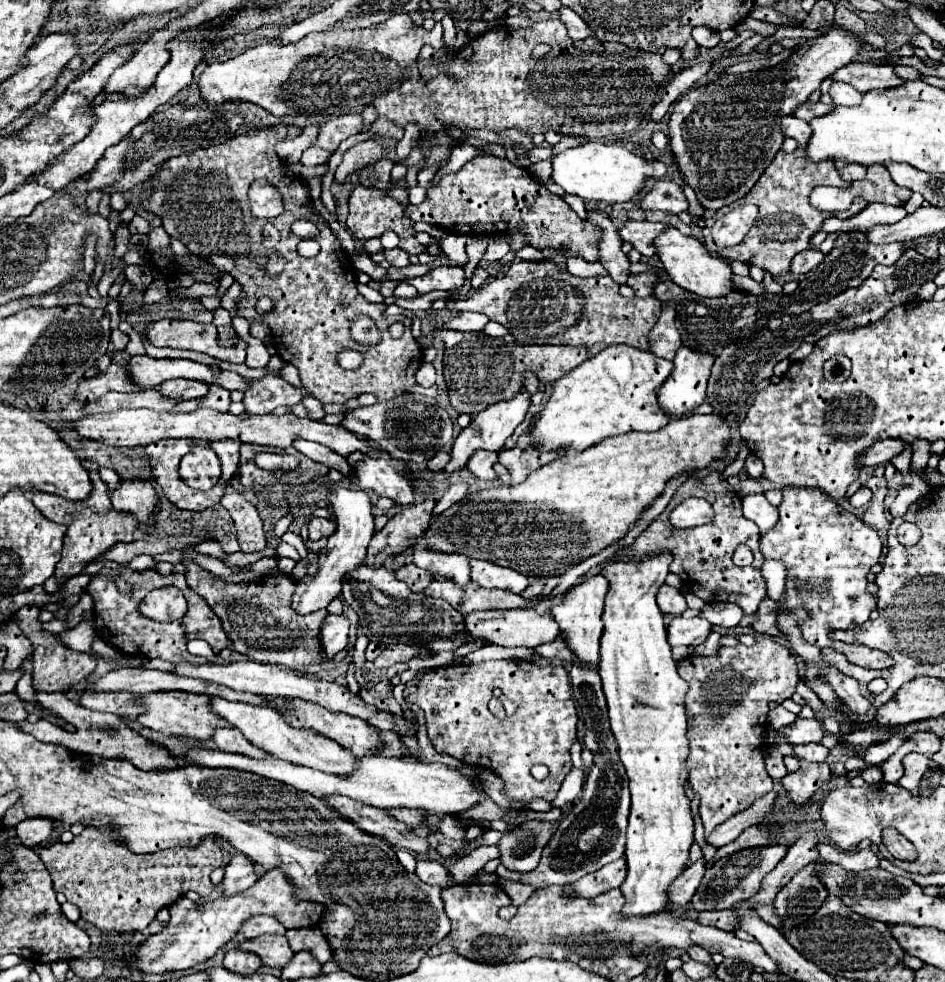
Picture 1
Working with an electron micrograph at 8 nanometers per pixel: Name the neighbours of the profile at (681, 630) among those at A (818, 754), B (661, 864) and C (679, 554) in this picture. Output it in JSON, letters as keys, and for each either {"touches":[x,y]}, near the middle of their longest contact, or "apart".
{"A":"apart","B":{"touches":[667,637]},"C":"apart"}

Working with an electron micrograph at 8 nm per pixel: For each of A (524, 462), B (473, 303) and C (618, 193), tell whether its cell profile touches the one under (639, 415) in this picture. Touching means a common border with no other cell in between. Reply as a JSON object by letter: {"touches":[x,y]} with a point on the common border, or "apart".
{"A":{"touches":[538,445]},"B":{"touches":[620,344]},"C":"apart"}

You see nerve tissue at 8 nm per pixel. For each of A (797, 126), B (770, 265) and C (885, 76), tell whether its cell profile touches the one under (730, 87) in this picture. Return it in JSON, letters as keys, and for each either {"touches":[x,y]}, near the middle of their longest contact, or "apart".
{"A":{"touches":[780,123]},"B":{"touches":[762,173]},"C":{"touches":[839,68]}}

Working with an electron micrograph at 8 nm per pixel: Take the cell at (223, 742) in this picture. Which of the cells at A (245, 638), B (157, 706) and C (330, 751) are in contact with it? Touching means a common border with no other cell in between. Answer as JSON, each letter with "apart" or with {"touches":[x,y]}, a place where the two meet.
{"A":"apart","B":{"touches":[218,729]},"C":{"touches":[250,741]}}

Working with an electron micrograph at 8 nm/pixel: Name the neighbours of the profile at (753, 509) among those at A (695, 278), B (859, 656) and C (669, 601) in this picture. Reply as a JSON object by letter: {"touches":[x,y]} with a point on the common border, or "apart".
{"A":"apart","B":{"touches":[775,522]},"C":"apart"}

